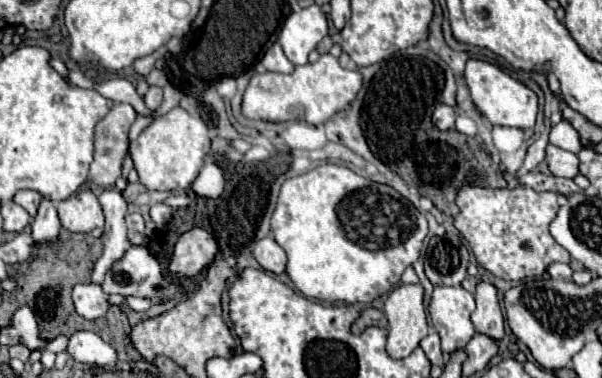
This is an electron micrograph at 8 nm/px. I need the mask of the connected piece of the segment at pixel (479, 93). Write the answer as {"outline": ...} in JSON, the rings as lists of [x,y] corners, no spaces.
{"outline":[[[469,58],[465,66],[465,78],[469,84],[471,98],[479,112],[491,122],[491,124],[501,124],[501,126],[515,126],[521,130],[529,130],[535,126],[535,116],[539,108],[539,98],[537,94],[525,86],[523,82],[511,78],[507,72],[503,72],[499,66],[489,64],[485,60]]]}

